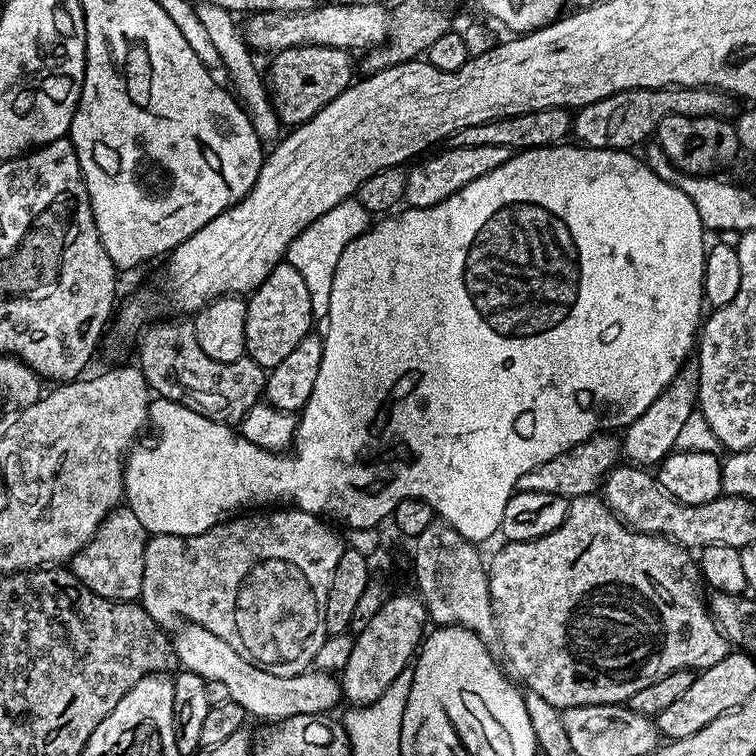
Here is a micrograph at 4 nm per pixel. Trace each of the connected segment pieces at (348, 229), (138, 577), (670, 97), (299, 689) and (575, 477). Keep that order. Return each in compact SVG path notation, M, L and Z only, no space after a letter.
M356 198L343 200L334 210L322 214L294 242L290 242L286 262L302 274L306 282L306 290L310 290L310 310L313 317L327 317L330 310L330 289L334 286L334 270L338 270L338 258L342 258L342 250L354 242L370 227L370 214L361 206Z
M128 507L115 508L102 522L96 536L70 561L70 571L94 594L111 600L136 602L142 590L142 574L146 570L146 542L149 533Z
M639 88L626 90L618 94L610 94L610 98L602 98L598 102L590 102L579 109L572 118L571 135L576 136L575 143L585 148L615 148L617 150L635 149L635 144L643 145L659 128L666 118L671 116L718 116L732 118L737 115L737 97L729 96L718 88Z
M185 623L184 629L174 636L174 651L179 667L185 672L198 674L204 680L223 682L228 691L228 699L238 702L249 717L257 716L263 722L275 722L294 718L294 714L331 713L336 703L341 703L340 681L331 672L309 670L299 676L270 674L257 664L239 656L234 646L226 646L218 634L210 634L201 624Z
M602 432L591 436L586 442L558 454L558 458L550 458L550 462L534 466L534 470L518 478L516 491L558 494L566 497L569 502L577 496L593 495L601 487L604 477L619 463L622 454L621 441L605 434L607 433Z

